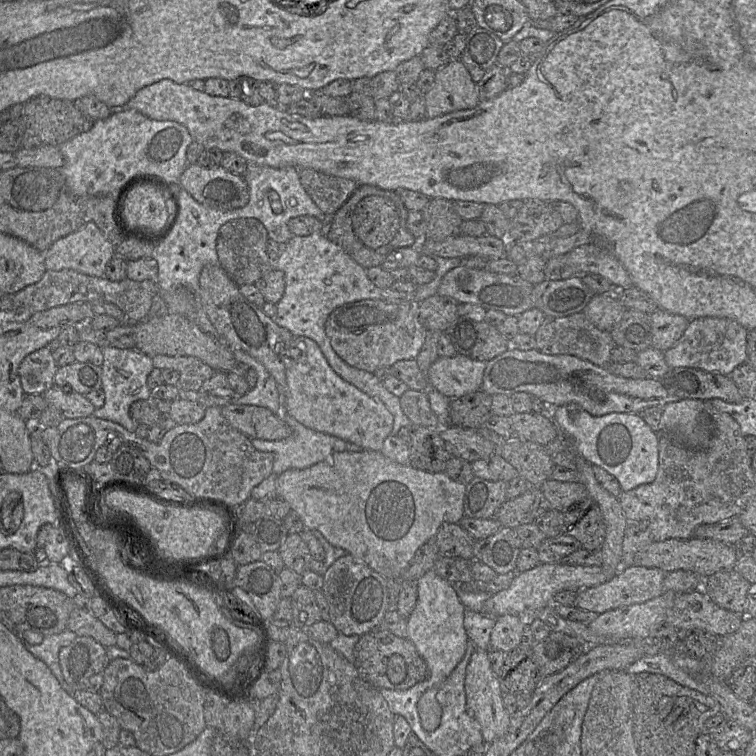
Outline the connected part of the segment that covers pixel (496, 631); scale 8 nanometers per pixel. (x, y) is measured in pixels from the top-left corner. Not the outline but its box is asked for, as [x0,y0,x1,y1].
[489,615,528,653]

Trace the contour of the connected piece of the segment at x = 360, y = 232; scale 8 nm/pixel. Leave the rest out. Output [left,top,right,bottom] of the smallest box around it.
[326,185,418,269]

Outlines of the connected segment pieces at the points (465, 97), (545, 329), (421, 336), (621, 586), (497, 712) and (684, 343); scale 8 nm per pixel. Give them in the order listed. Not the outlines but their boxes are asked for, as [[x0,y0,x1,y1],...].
[[423,59,480,119],[534,312,614,367],[325,299,426,372],[575,565,666,615],[465,649,510,744],[664,317,747,375]]

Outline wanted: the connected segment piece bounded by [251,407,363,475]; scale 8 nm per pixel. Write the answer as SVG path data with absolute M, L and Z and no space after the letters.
M284 407L281 415L277 416L291 428L291 435L289 437L282 440L251 439L252 446L256 450L261 452L271 452L274 454L272 473L276 475L280 475L288 469L308 468L318 462L328 459L333 453L336 452L360 452L363 450L360 446L354 443L305 427L295 418L287 414L284 411Z

